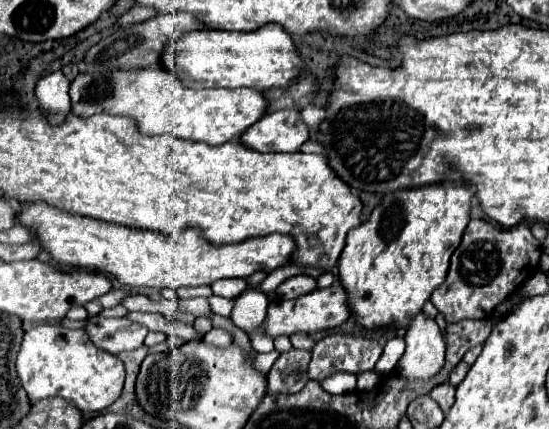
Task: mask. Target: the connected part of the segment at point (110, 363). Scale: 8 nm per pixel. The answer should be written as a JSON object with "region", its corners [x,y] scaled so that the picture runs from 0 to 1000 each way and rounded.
{"region":[[[67,758],[42,786],[31,828],[31,869],[53,930],[115,925],[148,958],[188,958],[220,921],[228,888],[224,846],[177,814],[151,767],[118,767],[111,758]]]}

